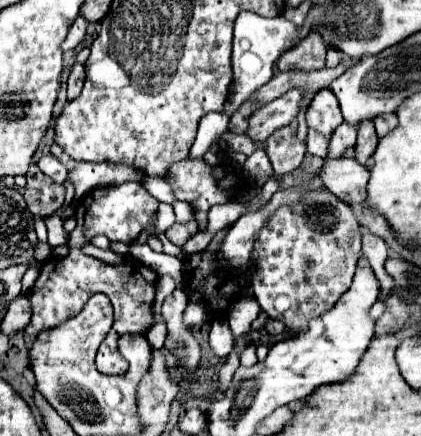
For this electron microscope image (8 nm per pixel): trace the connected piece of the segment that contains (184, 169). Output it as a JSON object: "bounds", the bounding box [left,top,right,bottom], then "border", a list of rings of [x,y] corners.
{"bounds":[166,158,230,230],"border":[[[198,158],[198,160],[182,160],[182,162],[176,162],[176,164],[172,164],[172,168],[166,174],[166,180],[172,184],[172,190],[174,190],[176,200],[186,200],[186,202],[196,204],[196,218],[200,220],[200,228],[202,230],[206,230],[208,210],[214,204],[224,204],[224,202],[230,200],[230,194],[224,192],[222,188],[218,188],[216,178],[212,176],[212,170],[214,168],[210,164],[206,164],[202,158]]]}

